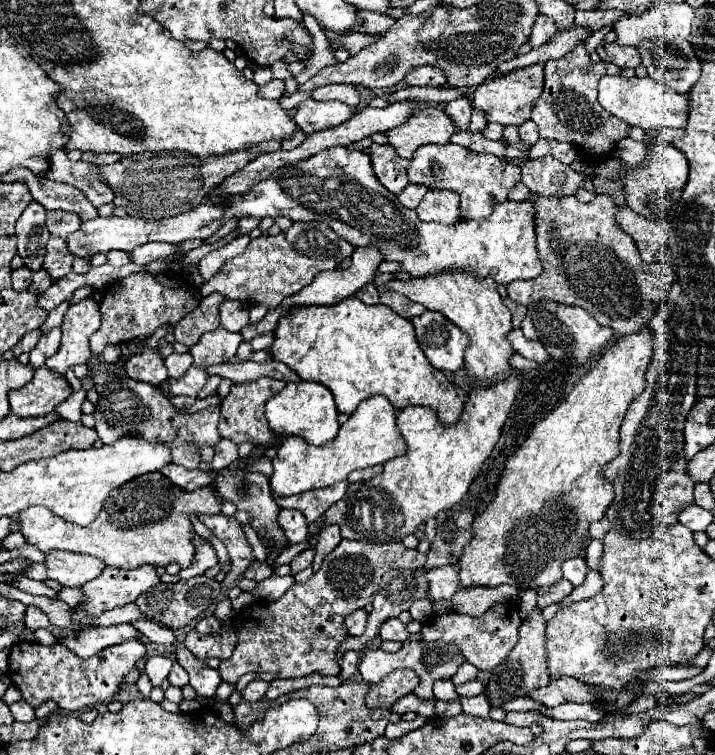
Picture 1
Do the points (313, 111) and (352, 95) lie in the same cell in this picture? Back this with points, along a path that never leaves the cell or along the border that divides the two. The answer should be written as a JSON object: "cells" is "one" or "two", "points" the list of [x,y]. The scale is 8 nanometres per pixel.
{"cells":"two","points":[[311,97],[314,100],[320,102],[343,102],[344,104],[347,104],[350,108],[355,109]]}

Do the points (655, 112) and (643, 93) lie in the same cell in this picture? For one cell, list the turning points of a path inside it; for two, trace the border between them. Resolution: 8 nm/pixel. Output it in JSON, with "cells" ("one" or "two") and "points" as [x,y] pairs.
{"cells":"one","points":[[648,107]]}

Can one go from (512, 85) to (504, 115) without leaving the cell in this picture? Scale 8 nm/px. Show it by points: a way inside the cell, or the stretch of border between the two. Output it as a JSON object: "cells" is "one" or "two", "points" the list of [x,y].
{"cells":"one","points":[[508,100]]}

